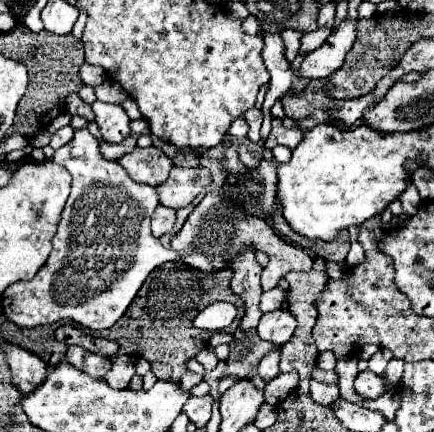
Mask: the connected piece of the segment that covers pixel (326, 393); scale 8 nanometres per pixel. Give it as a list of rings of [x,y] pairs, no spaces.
[[[313,379],[313,393],[311,399],[317,401],[319,405],[331,405],[339,397],[339,387],[337,385],[325,385]]]

